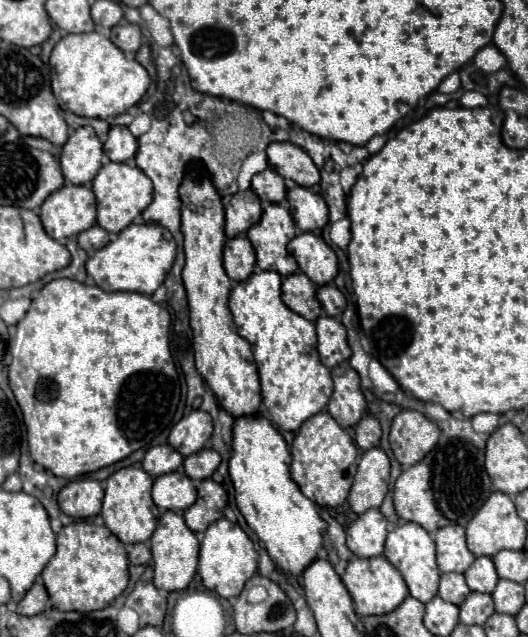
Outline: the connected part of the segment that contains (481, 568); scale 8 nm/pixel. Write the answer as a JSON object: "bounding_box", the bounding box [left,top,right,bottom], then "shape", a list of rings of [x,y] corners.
{"bounding_box":[464,557,498,593],"shape":[[[478,557],[468,567],[464,577],[466,577],[470,591],[480,591],[480,593],[492,593],[498,583],[498,573],[496,573],[490,557]]]}

